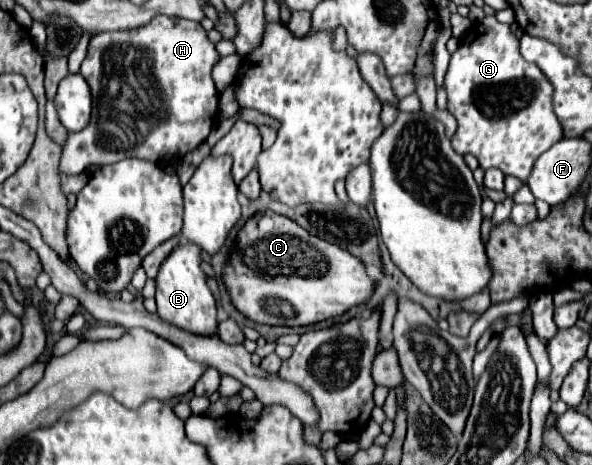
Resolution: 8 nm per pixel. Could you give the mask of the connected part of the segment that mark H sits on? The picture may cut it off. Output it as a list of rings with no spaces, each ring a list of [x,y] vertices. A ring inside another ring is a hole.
[[[155,16],[149,24],[135,30],[95,34],[81,64],[81,76],[87,80],[93,94],[91,122],[81,132],[69,134],[61,154],[59,172],[81,174],[89,164],[107,166],[131,156],[149,162],[167,162],[179,160],[187,152],[195,150],[199,144],[205,142],[215,124],[219,98],[215,82],[211,78],[211,70],[219,60],[221,56],[217,54],[215,44],[207,38],[203,26],[199,22],[183,18]],[[125,86],[131,88],[131,96],[125,96]],[[155,88],[161,92],[161,96],[153,96]]]

